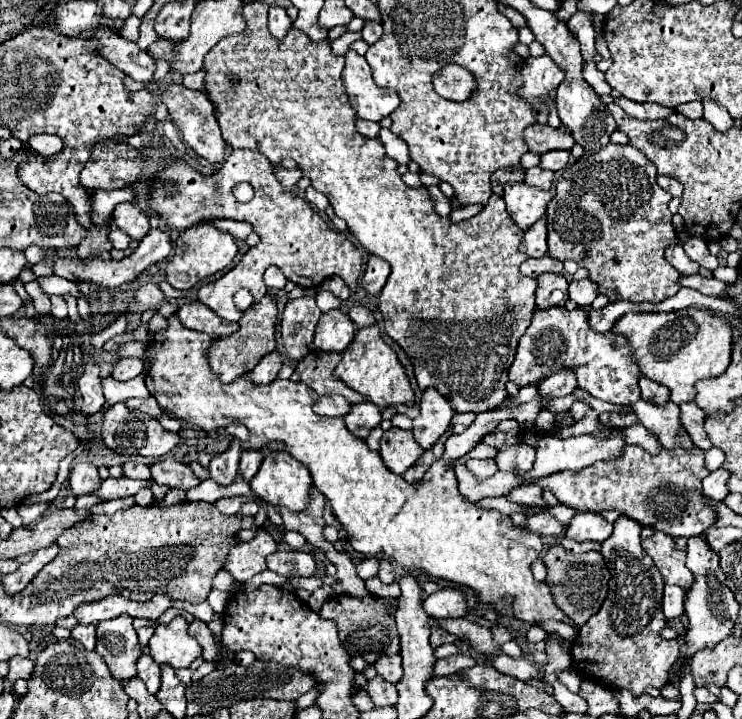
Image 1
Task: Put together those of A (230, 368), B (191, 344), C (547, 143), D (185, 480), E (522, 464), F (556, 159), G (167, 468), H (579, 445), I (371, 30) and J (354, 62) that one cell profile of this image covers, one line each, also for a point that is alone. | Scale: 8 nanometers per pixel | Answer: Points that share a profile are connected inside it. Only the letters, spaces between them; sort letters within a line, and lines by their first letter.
A
B
C
D G
E
F
H
I
J

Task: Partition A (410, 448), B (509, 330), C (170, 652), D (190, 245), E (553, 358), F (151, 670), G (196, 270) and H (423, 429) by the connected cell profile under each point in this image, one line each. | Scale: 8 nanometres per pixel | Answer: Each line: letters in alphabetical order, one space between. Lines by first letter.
A
B
C
D G
E
F
H

